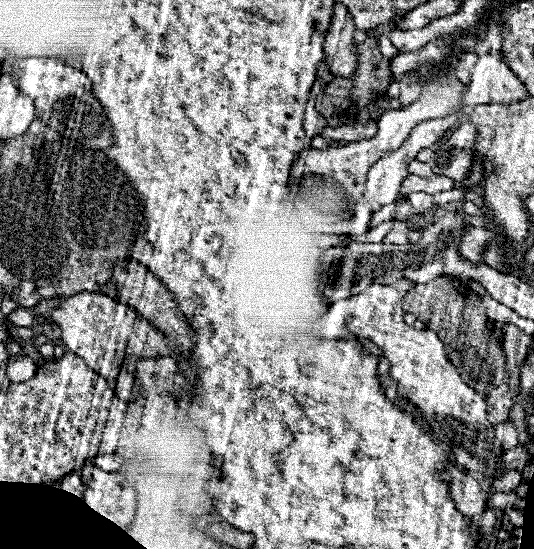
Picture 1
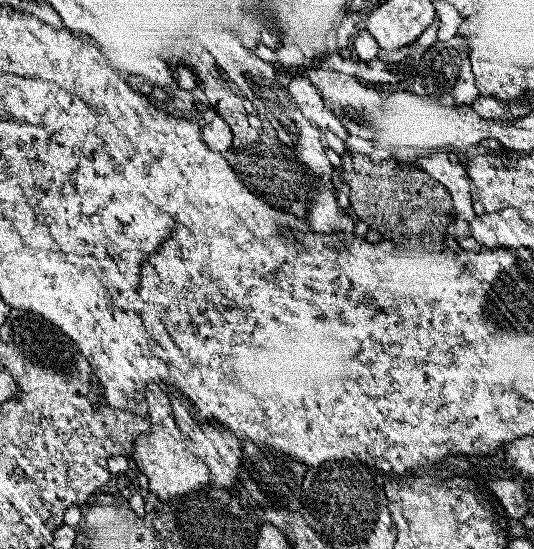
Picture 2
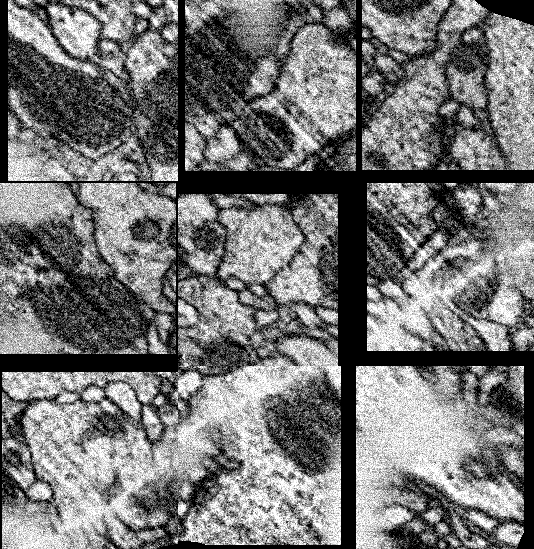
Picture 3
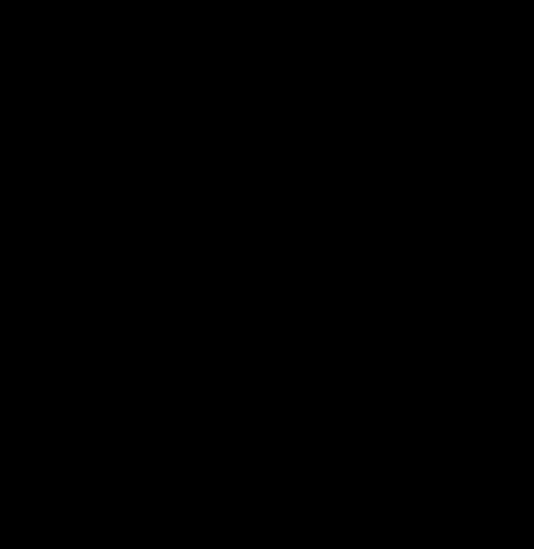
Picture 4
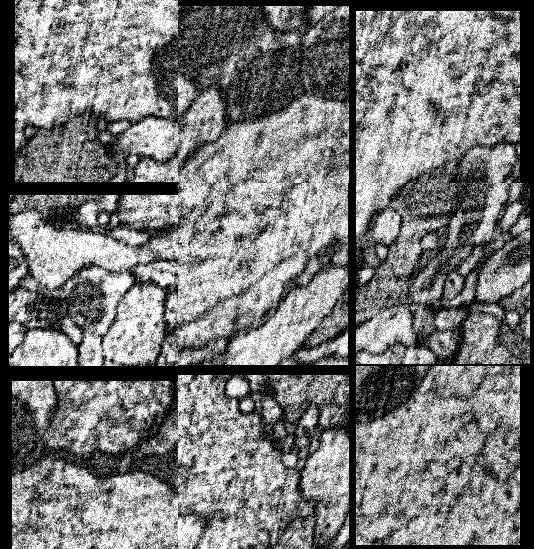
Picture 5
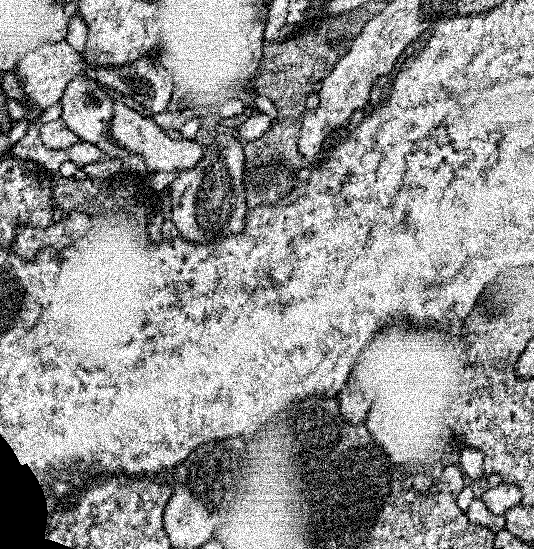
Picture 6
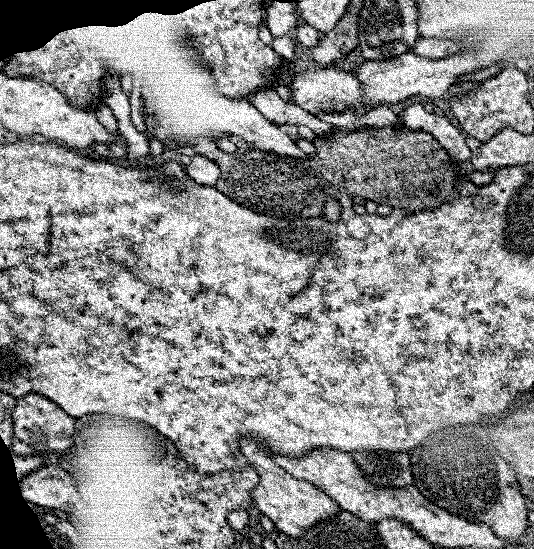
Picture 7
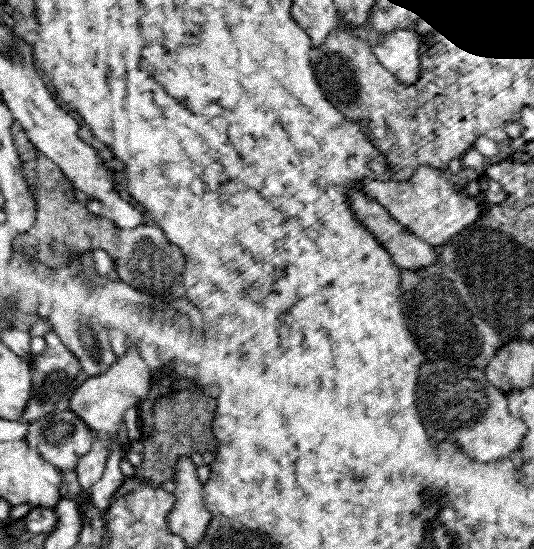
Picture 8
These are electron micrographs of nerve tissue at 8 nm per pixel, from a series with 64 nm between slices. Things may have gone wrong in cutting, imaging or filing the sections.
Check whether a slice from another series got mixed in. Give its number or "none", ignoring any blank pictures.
3

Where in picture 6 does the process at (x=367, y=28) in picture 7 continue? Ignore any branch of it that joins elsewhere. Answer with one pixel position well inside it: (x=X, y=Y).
(x=85, y=107)

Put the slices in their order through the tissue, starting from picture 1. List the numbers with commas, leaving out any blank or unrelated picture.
1, 6, 8, 5, 2, 7

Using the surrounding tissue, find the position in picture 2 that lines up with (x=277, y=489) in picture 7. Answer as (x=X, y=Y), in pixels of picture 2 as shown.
(x=169, y=455)

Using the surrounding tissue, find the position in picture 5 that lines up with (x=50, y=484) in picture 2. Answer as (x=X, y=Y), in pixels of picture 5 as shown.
(x=224, y=437)

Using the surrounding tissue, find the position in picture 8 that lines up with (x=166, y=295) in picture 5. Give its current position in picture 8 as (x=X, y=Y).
(x=44, y=514)

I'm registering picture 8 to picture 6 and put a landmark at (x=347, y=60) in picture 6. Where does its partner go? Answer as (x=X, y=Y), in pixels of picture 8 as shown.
(x=60, y=162)

